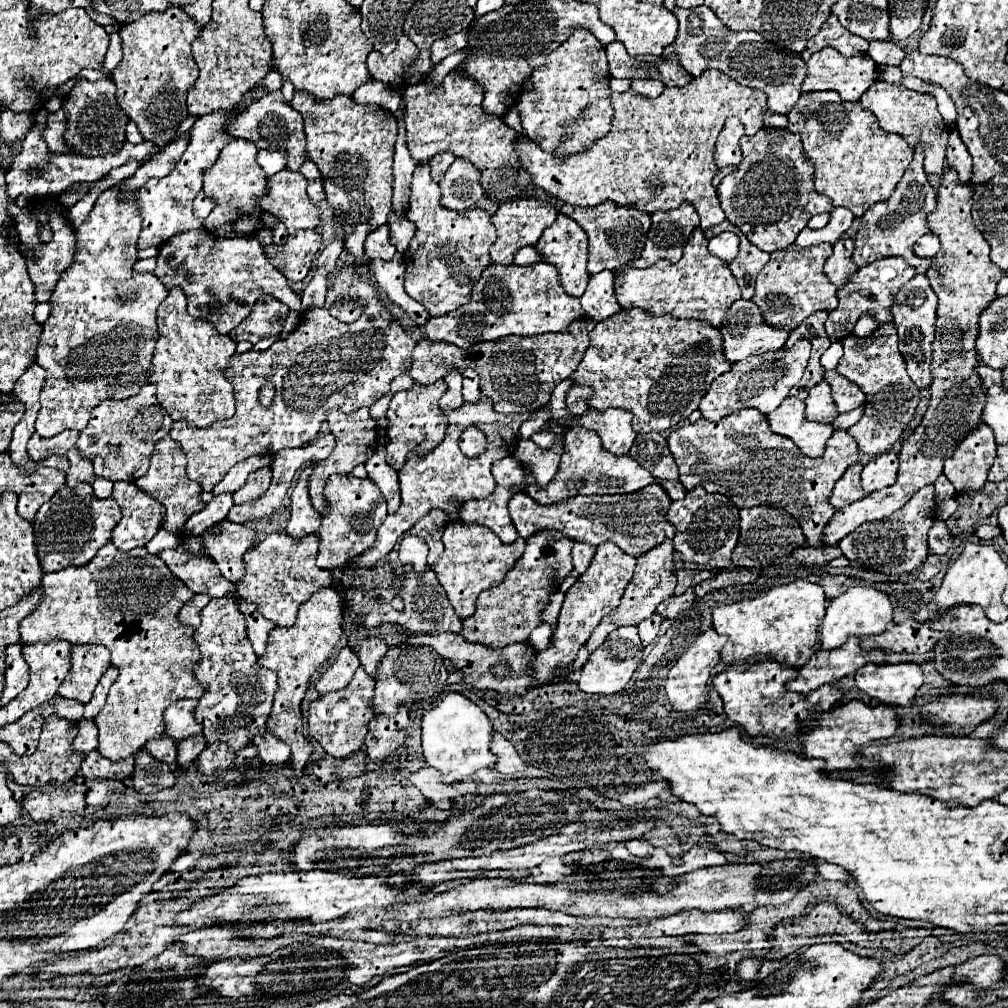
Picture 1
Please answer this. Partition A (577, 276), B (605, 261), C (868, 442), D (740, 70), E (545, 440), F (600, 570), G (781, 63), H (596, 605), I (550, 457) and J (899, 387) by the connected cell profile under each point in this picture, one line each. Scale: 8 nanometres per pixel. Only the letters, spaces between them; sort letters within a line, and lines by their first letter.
A
B
C J
D G
E
F H
I

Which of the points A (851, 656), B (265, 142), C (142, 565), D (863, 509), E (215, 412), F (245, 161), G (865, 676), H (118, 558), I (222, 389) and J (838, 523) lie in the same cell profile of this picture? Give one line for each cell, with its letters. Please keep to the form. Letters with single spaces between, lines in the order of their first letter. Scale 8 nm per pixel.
A
B
C H
D J
E I
F
G

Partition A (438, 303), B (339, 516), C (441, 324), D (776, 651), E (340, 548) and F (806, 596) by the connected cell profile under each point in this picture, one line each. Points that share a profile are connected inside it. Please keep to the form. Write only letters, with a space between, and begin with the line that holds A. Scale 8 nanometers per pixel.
A
B E
C
D F

